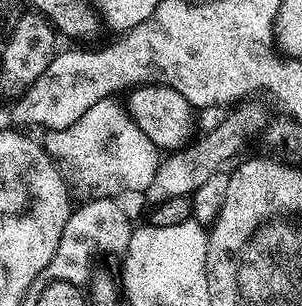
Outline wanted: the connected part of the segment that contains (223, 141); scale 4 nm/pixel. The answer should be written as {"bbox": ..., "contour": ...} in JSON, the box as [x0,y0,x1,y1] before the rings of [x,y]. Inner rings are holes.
{"bbox":[145,104,269,205],"contour":[[[247,104],[237,112],[231,112],[212,132],[207,132],[199,141],[164,155],[159,161],[159,169],[153,174],[153,182],[145,189],[145,196],[151,199],[152,205],[165,202],[174,196],[191,196],[210,176],[218,173],[243,147],[247,140],[262,133],[269,123],[269,116],[261,107]]]}

